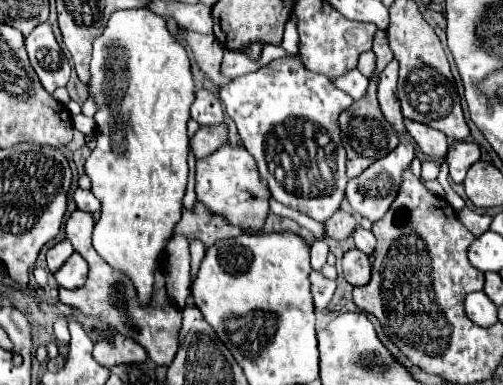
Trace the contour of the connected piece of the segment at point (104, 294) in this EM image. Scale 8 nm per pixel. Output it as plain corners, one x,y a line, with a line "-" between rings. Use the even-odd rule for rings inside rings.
75,210
71,214
71,218
67,220
67,238
73,244
75,252
79,252
87,264
89,264
89,276
87,282
81,288
75,290
65,290
63,287
58,288
58,300
63,304
75,306
81,312
85,312
87,316
97,316
103,322
109,322
115,330
135,342
139,342
145,350
147,356
157,364
157,366
167,366
171,364
171,360
175,358
175,352
179,348
179,330
181,330
181,308
177,308
167,292
165,292
165,278
163,272
157,270
157,278
155,278
155,288
153,288
153,298
151,304
147,308
143,308
137,300
135,288
131,284
131,280
123,274
119,274
115,268
107,266
107,262
95,252
93,244
91,244
91,232
93,232
93,216
81,210
-
111,314
111,316
109,316

